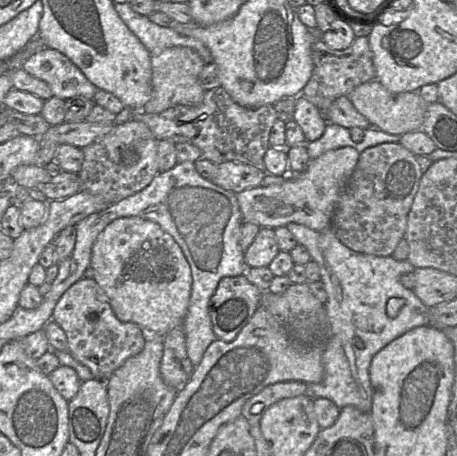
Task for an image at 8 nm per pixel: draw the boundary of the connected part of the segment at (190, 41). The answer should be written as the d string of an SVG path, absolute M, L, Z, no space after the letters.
M128 2L115 3L114 7L126 26L151 54L160 53L166 48L184 46L197 52L206 64L214 62L209 49L201 41L153 23L149 17L136 13Z

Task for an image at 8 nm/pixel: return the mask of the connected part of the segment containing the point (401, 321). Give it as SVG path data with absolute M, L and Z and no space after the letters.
M297 223L286 227L319 265L328 295L324 305L331 336L322 354L324 377L319 383L308 384L309 396L327 398L340 409L351 405L368 413L373 395L369 368L374 355L407 331L429 325L430 308L400 282L400 277L413 273L415 267L408 260L355 252L342 244L332 229L319 232Z

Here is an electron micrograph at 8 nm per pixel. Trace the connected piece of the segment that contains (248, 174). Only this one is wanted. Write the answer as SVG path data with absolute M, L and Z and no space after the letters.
M228 161L217 166L212 183L235 194L261 186L266 171L261 171L239 161Z

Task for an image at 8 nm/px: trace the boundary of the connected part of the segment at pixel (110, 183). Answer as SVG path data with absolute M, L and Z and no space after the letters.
M138 119L115 124L101 139L82 148L84 161L78 173L81 190L101 196L110 204L143 190L159 173L156 163L158 142L149 127Z

